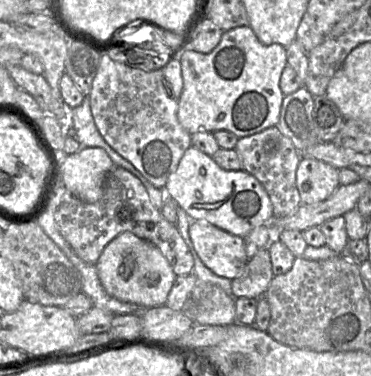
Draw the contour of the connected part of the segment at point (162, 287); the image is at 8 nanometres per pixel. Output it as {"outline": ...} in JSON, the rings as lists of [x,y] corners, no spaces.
{"outline":[[[122,232],[109,242],[96,267],[101,284],[108,294],[144,307],[165,305],[177,276],[156,245],[131,232]]]}

